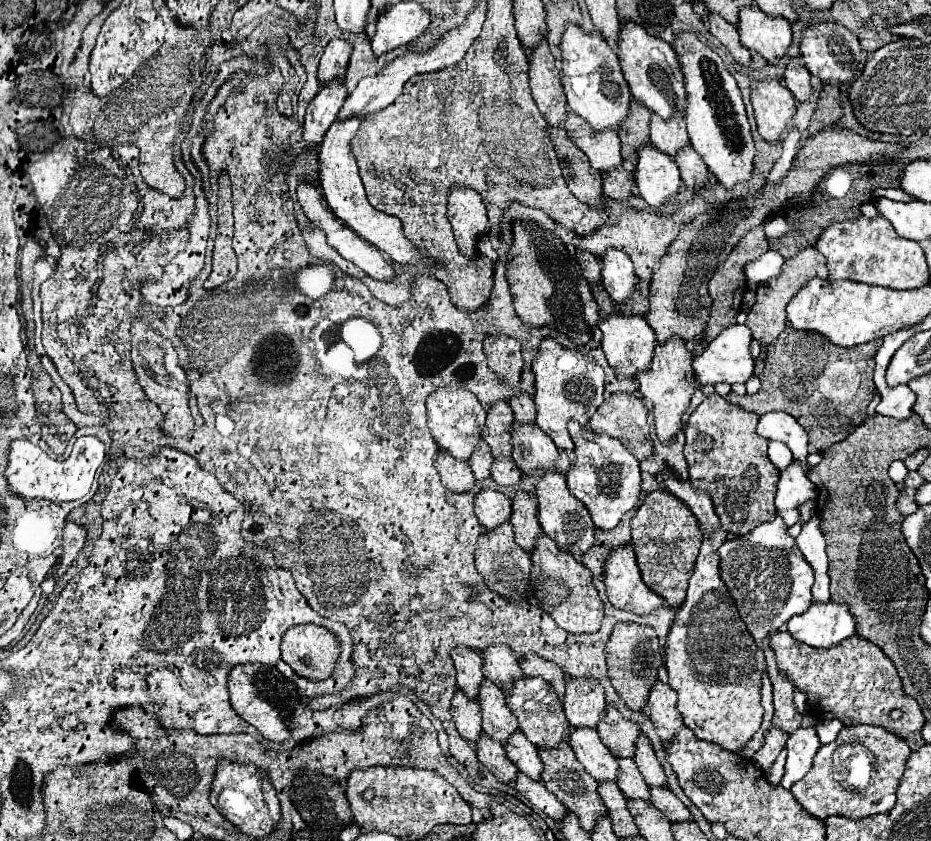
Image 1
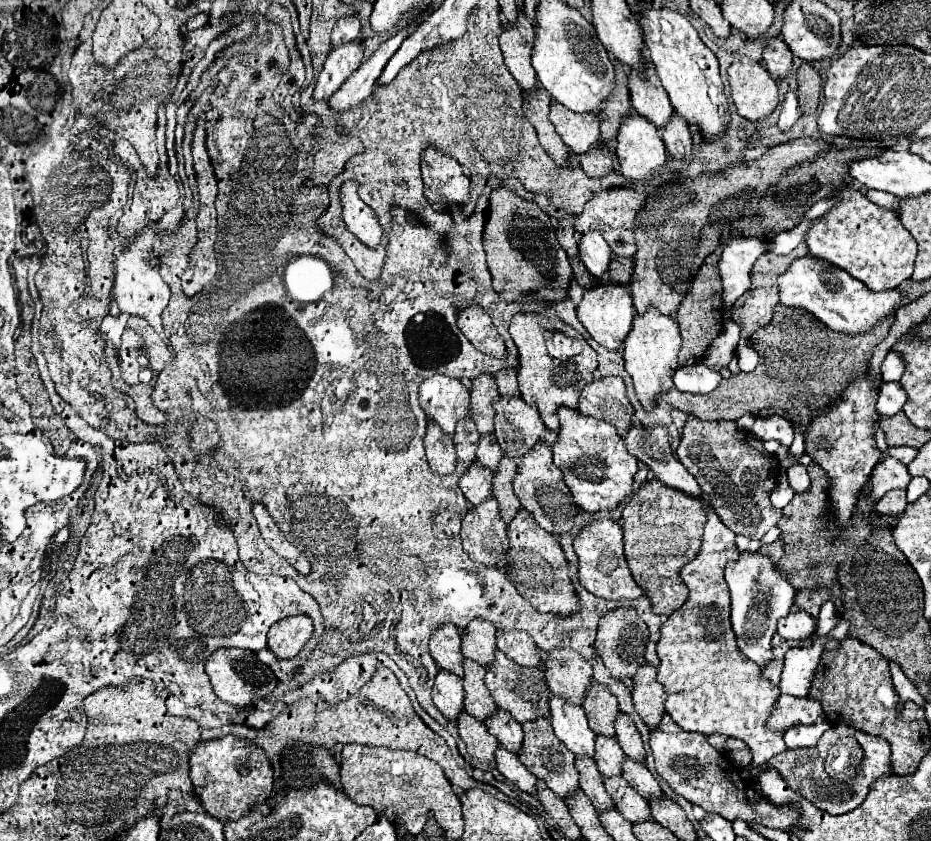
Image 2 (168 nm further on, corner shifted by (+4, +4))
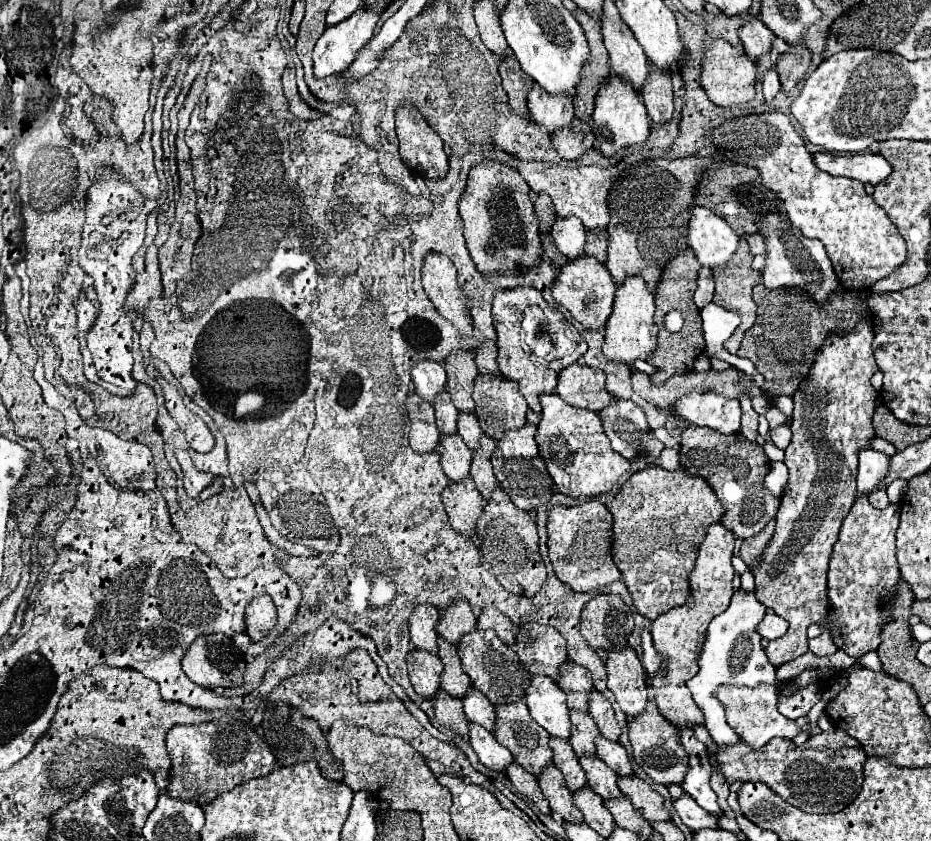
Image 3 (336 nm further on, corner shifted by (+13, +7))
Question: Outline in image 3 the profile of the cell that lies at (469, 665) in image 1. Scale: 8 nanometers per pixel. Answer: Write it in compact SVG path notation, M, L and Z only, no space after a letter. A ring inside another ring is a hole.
M429 603L417 605L413 609L409 617L409 635L411 635L411 643L417 649L437 653L437 631L435 631L437 619L439 619L439 611Z

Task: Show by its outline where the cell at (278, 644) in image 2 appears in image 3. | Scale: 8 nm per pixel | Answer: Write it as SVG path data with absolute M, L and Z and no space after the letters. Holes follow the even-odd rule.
M257 595L245 609L245 633L251 641L261 641L267 631L277 623L277 611L269 595Z

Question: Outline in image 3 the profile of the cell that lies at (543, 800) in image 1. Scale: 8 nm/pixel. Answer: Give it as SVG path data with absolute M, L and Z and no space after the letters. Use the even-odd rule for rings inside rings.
M469 723L469 741L475 753L479 755L479 761L485 767L495 769L495 771L505 771L505 767L513 763L511 753L503 745L497 743L493 733L489 733L487 729L483 729L477 723Z

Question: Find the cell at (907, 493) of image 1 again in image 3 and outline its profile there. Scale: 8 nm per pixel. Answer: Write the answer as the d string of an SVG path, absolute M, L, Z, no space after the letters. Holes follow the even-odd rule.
M881 489L873 491L873 493L869 495L869 501L871 501L871 505L873 505L875 509L885 509L885 507L889 507L889 505L891 505L891 503L889 503L889 499L887 499L887 493L885 493L885 491L881 491Z

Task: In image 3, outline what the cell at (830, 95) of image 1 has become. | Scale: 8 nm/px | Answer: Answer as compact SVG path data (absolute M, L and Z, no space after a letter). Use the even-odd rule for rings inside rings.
M805 43L789 45L789 49L779 55L775 69L779 73L783 91L791 91L805 77L809 63L811 63L811 51L807 49Z

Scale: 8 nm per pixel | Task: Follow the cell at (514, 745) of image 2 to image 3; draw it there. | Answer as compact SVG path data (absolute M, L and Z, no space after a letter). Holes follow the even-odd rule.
M469 687L467 693L463 695L463 711L469 721L485 727L487 731L493 731L493 727L495 727L493 705L475 687Z

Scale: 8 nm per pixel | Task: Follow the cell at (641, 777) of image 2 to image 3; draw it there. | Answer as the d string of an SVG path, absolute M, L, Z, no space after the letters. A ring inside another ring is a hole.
M603 735L597 737L595 745L597 745L597 757L603 759L617 775L633 775L633 769L631 769L631 763L623 745L609 741Z

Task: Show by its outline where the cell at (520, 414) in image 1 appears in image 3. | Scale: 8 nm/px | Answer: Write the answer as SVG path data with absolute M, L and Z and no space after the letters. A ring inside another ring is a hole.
M483 341L479 343L479 347L475 349L475 365L479 369L479 373L491 373L491 375L499 375L499 367L497 367L497 347L495 341Z

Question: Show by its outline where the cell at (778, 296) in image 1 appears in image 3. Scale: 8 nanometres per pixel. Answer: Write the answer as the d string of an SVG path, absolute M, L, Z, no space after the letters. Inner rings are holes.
M741 239L741 243L739 243L735 255L727 261L727 267L717 267L717 269L713 269L713 277L715 277L715 297L713 297L713 303L719 305L719 307L723 307L723 309L737 311L739 317L741 317L741 325L735 329L735 333L733 333L733 335L727 339L727 343L725 343L725 349L727 349L731 355L737 353L739 343L741 343L741 339L743 339L743 333L755 323L755 311L757 311L757 307L755 307L755 303L753 303L751 289L753 289L755 283L759 283L761 273L755 271L755 269L751 269L751 261L753 261L753 257L751 257L751 253L749 253L749 245L747 245L745 239Z

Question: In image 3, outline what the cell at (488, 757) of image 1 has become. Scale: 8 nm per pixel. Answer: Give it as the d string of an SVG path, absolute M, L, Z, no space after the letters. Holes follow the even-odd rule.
M437 691L433 697L433 709L435 709L435 719L443 727L451 729L453 733L457 733L461 737L469 735L469 729L467 729L469 721L465 719L461 699L449 695L447 691Z

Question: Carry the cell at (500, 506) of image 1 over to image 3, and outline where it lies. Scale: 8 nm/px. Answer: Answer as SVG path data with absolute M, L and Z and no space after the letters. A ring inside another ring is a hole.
M445 435L439 439L439 445L443 445L445 453L441 455L441 467L449 479L463 479L469 475L469 463L471 463L471 449L463 443L459 435Z

